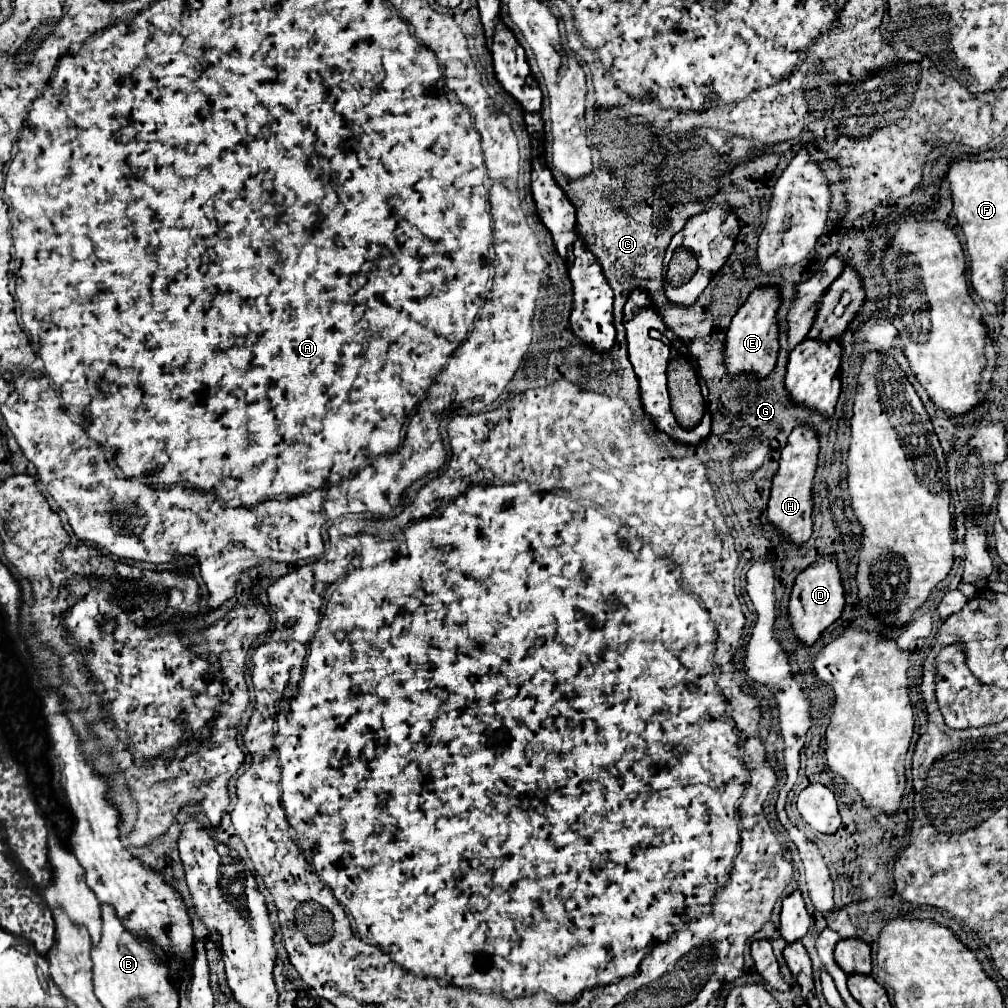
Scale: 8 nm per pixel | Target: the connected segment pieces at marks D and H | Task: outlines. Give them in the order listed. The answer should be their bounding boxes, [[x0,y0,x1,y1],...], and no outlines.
[[788,555,846,645],[768,423,820,545]]

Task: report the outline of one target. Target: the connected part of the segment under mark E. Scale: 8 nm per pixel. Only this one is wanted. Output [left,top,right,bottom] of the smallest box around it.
[724,285,782,379]

